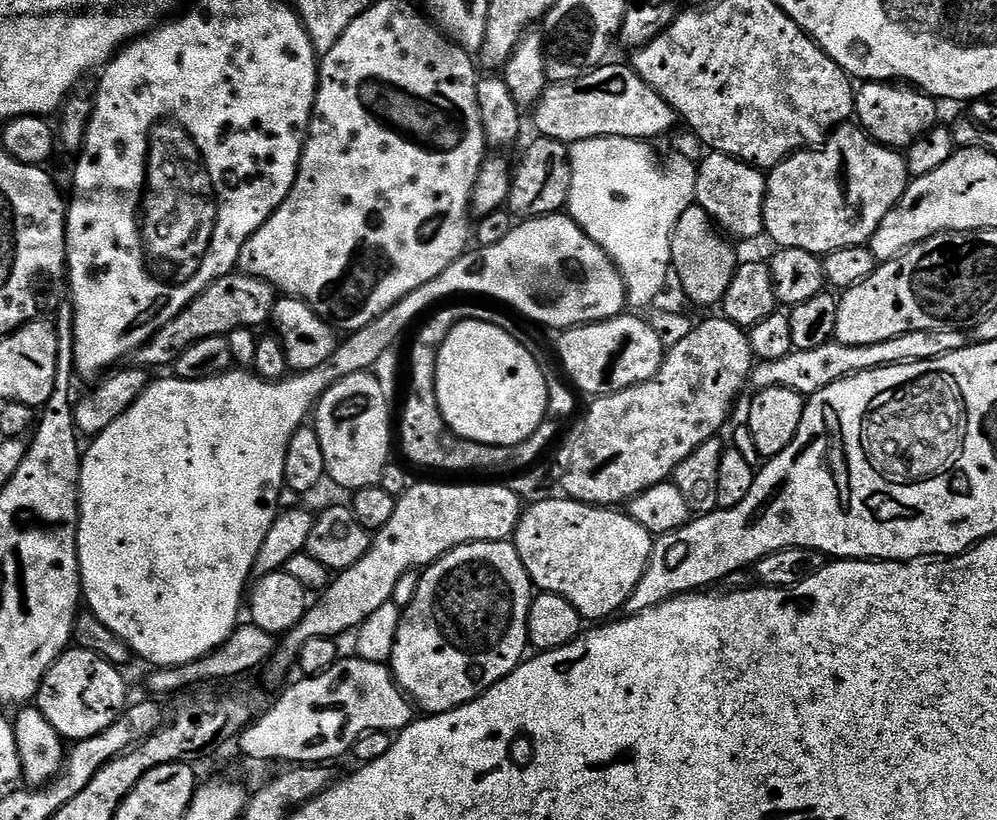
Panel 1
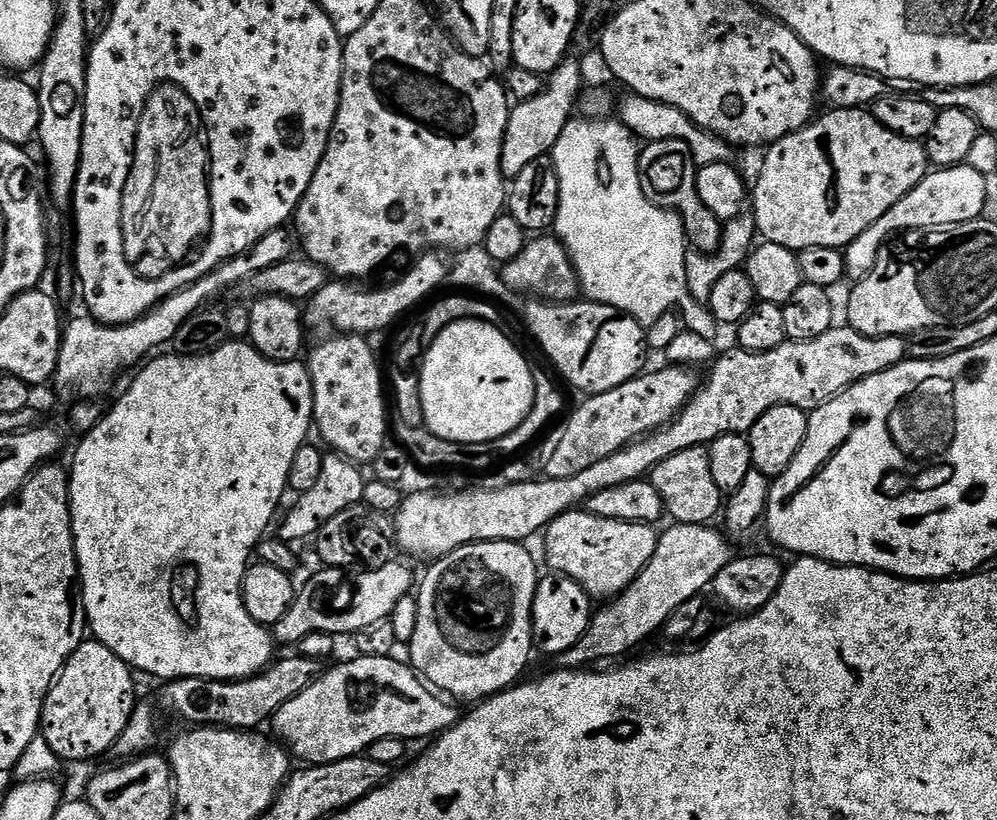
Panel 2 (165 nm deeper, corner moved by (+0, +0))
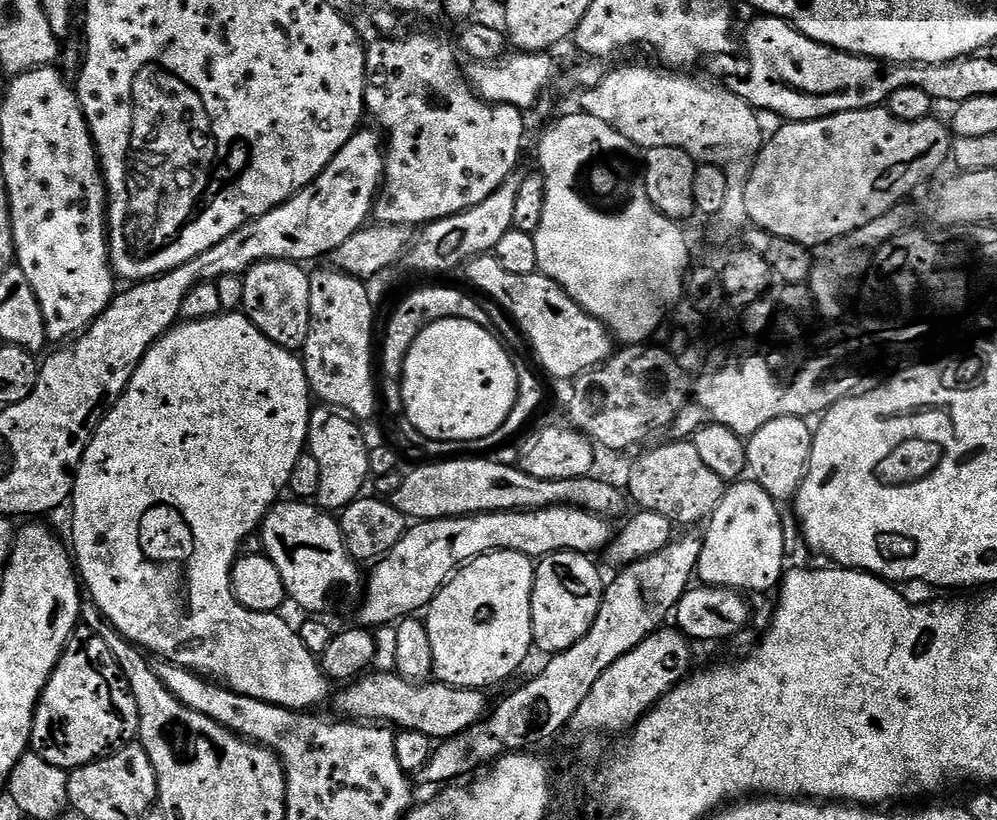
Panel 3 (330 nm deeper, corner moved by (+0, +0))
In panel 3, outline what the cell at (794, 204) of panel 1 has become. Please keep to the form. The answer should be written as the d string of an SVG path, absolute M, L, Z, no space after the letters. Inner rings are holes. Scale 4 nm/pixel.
M881 106L858 110L857 112L839 112L821 120L797 120L781 123L779 125L781 128L773 136L771 133L767 137L766 143L761 148L760 155L757 156L756 164L752 167L752 173L750 173L746 182L746 210L748 211L749 221L755 227L766 230L770 234L778 234L778 238L786 238L790 242L805 244L806 247L816 250L825 244L832 243L833 240L858 230L862 226L866 226L870 222L874 222L874 218L882 218L901 202L904 202L900 200L906 199L927 176L934 175L944 163L946 165L949 163L953 137L950 135L949 125L945 121L943 124L942 121L936 119L929 118L918 122L906 122L905 120L899 120L893 112L888 111L887 107Z

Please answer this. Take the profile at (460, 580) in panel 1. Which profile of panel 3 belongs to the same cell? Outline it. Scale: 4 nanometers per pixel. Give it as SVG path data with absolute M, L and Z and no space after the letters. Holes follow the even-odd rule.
M488 552L457 571L442 590L432 600L426 609L426 625L430 636L431 649L433 650L433 673L435 679L441 684L449 684L451 688L478 688L488 690L491 684L500 684L508 680L524 664L528 651L533 651L532 642L532 577L534 575L533 557L523 556L521 552Z

